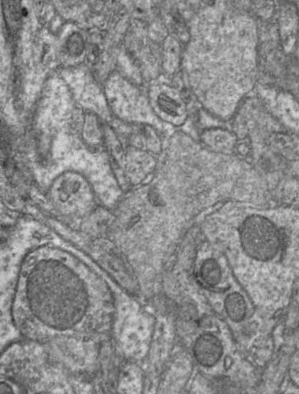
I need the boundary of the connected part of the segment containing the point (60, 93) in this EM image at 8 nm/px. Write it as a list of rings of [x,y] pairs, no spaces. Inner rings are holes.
[[[59,69],[51,73],[44,83],[37,102],[31,129],[24,136],[24,154],[28,161],[28,168],[33,175],[34,182],[43,193],[48,192],[53,181],[62,173],[73,171],[81,174],[91,185],[98,204],[113,211],[124,192],[112,171],[106,149],[88,147],[81,135],[72,131],[70,122],[76,107],[72,93],[60,76]],[[43,135],[51,137],[51,148],[46,158],[42,158],[37,150],[37,137]]]

